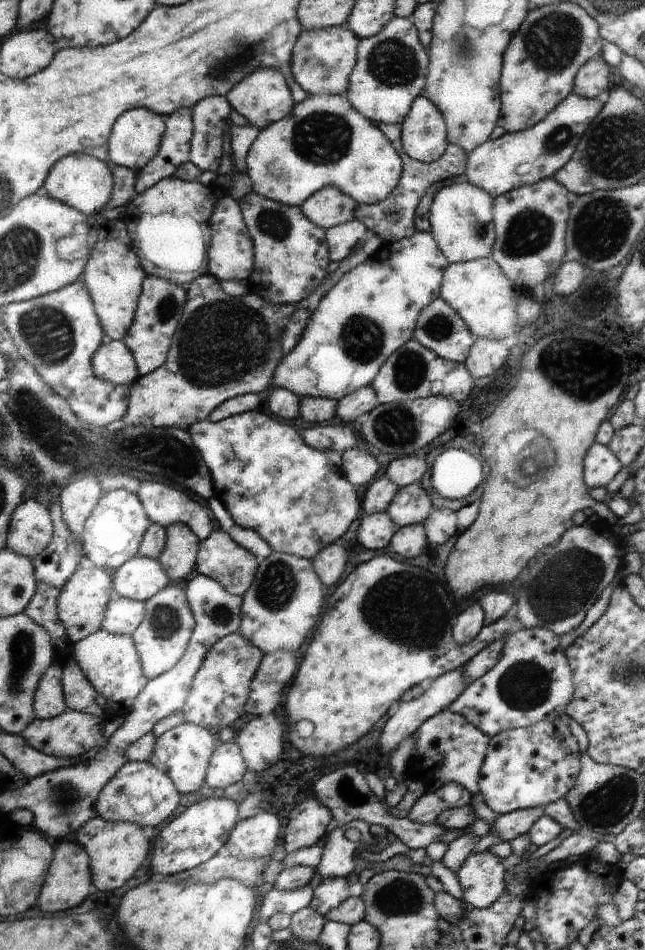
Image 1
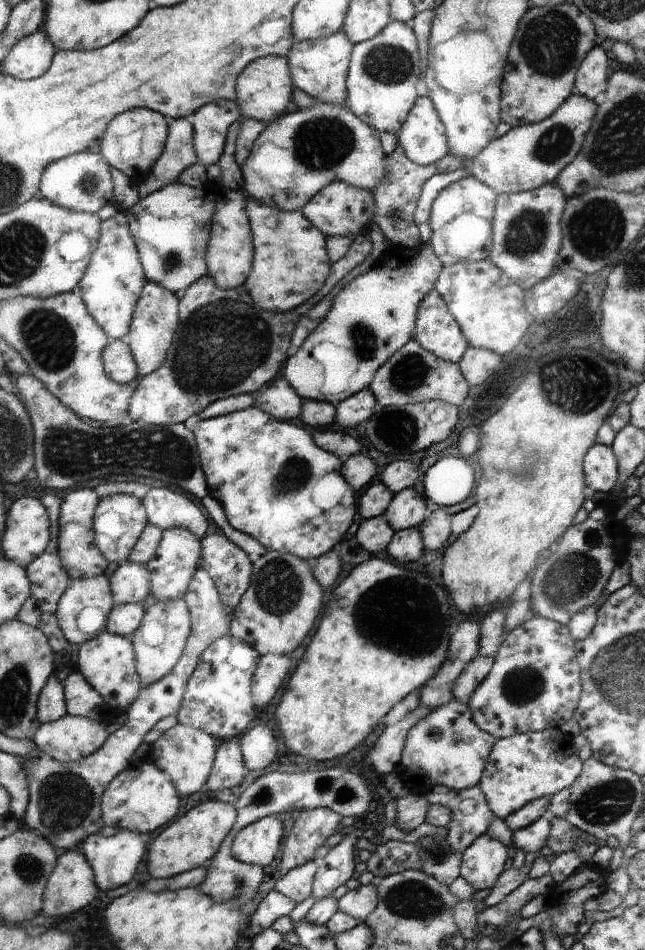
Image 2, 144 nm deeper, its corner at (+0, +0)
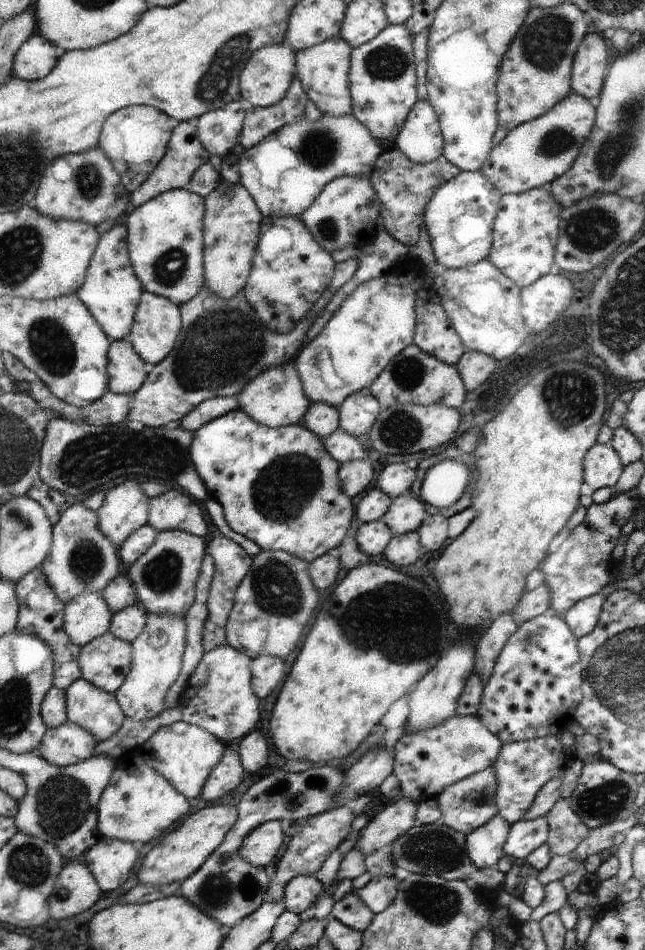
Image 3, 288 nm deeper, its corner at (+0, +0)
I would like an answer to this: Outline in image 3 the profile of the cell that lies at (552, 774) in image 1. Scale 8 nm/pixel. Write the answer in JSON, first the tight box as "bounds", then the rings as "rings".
{"bounds":[493,736,575,826],"rings":[[[557,736],[537,738],[537,740],[523,740],[523,742],[507,742],[493,766],[497,770],[497,806],[499,816],[503,816],[511,826],[523,820],[537,800],[537,794],[551,784],[553,780],[561,780],[565,772],[575,764],[575,756],[569,756],[569,750],[557,740]]]}

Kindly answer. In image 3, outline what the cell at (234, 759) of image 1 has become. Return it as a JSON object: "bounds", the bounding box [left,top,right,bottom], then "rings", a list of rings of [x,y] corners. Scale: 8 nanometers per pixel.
{"bounds":[201,746,247,800],"rings":[[[227,746],[223,762],[213,770],[213,774],[207,780],[207,786],[205,786],[201,798],[205,798],[205,800],[219,800],[227,792],[233,792],[245,780],[243,778],[245,772],[247,770],[243,766],[241,752],[233,750],[233,746]]]}

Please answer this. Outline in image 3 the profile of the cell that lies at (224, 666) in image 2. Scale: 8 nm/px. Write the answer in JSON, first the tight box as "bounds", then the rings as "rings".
{"bounds":[177,644,261,744],"rings":[[[231,644],[207,652],[203,656],[203,662],[195,670],[195,674],[191,676],[191,684],[189,684],[189,688],[185,692],[185,700],[179,700],[177,708],[183,714],[183,722],[189,722],[193,726],[201,726],[201,728],[209,730],[223,744],[247,738],[253,732],[253,728],[257,726],[259,718],[261,718],[261,714],[259,714],[259,710],[261,710],[259,696],[257,696],[255,686],[253,686],[253,654],[249,654],[245,650],[237,650]]]}

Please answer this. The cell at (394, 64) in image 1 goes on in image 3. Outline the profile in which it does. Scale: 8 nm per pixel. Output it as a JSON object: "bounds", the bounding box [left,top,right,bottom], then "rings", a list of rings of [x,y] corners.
{"bounds":[351,26,421,140],"rings":[[[387,26],[373,42],[363,44],[353,50],[351,60],[351,98],[355,116],[371,128],[377,140],[393,138],[397,140],[403,126],[407,124],[415,104],[421,100],[417,96],[417,54],[415,36],[407,26]]]}

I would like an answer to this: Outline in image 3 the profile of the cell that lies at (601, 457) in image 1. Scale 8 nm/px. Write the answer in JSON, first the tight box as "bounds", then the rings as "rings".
{"bounds":[583,444,623,492],"rings":[[[595,444],[595,448],[587,452],[587,460],[583,460],[583,482],[591,492],[599,488],[613,488],[621,470],[623,464],[615,448],[611,448],[611,444]]]}

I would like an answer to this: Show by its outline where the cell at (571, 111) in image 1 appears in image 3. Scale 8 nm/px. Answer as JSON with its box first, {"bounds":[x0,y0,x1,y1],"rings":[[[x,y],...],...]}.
{"bounds":[481,92,595,194],"rings":[[[571,92],[561,102],[557,102],[547,116],[507,132],[505,140],[491,150],[489,160],[481,172],[503,194],[525,194],[555,184],[555,180],[571,168],[581,144],[585,144],[589,132],[593,132],[595,112],[595,102]]]}

